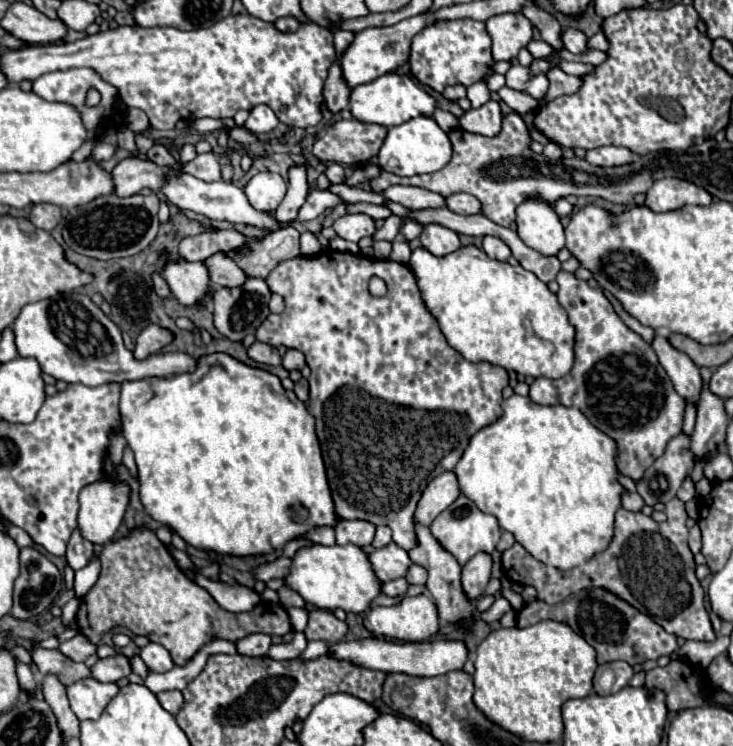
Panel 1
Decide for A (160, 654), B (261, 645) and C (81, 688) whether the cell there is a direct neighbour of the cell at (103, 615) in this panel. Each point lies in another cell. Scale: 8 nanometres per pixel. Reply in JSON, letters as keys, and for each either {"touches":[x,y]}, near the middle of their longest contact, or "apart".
{"A":{"touches":[165,649]},"B":{"touches":[253,633]},"C":"apart"}

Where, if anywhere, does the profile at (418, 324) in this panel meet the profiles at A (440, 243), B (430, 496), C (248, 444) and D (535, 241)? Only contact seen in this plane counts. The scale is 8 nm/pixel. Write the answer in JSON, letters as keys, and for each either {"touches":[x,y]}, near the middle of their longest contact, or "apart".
{"A":"apart","B":{"touches":[425,488]},"C":{"touches":[322,460]},"D":"apart"}

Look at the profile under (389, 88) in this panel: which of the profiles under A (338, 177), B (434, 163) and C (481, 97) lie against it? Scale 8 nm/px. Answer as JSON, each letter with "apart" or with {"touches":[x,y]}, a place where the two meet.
{"A":"apart","B":{"touches":[409,119]},"C":"apart"}

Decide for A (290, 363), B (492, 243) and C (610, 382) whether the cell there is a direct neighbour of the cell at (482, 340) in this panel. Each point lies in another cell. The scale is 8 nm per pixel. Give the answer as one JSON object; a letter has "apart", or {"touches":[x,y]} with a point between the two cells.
{"A":"apart","B":{"touches":[492,257]},"C":{"touches":[572,343]}}

